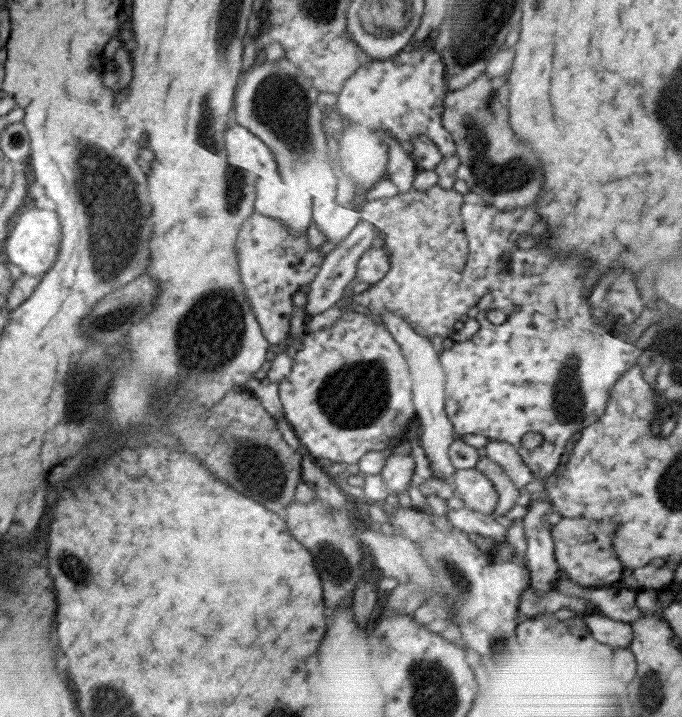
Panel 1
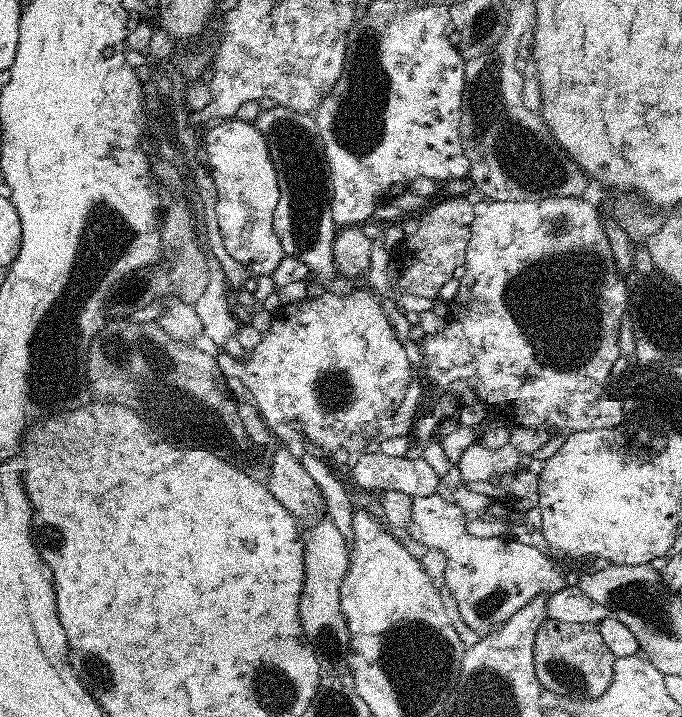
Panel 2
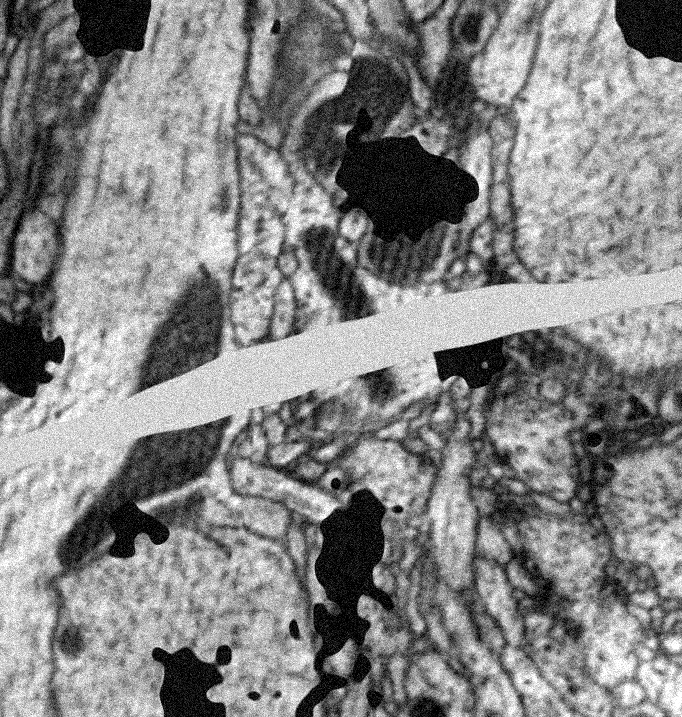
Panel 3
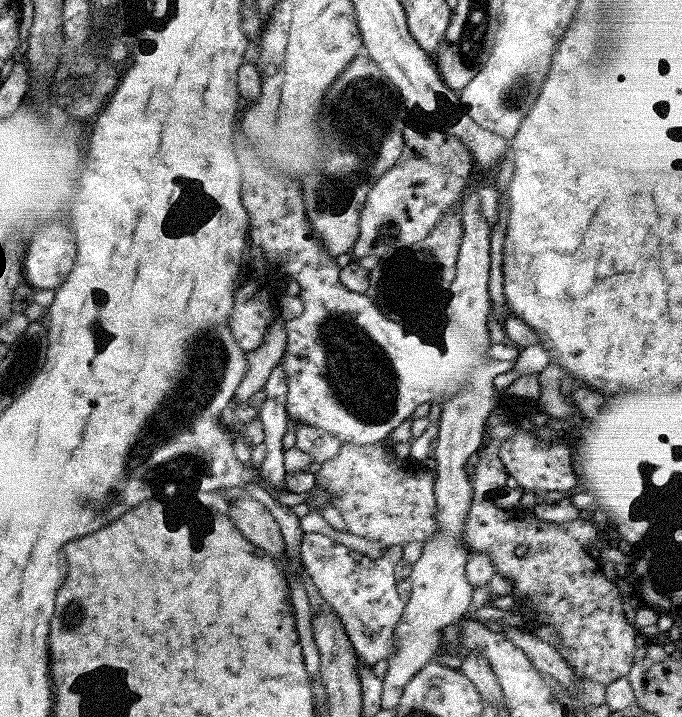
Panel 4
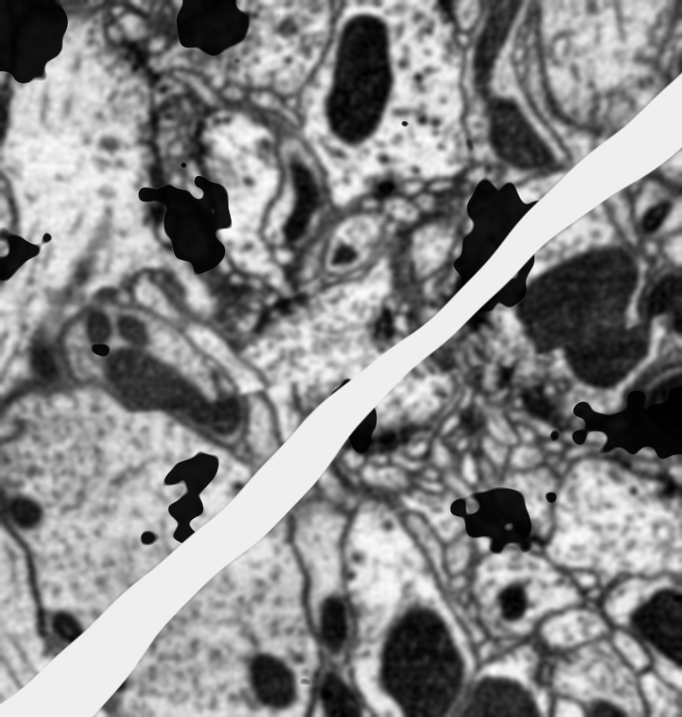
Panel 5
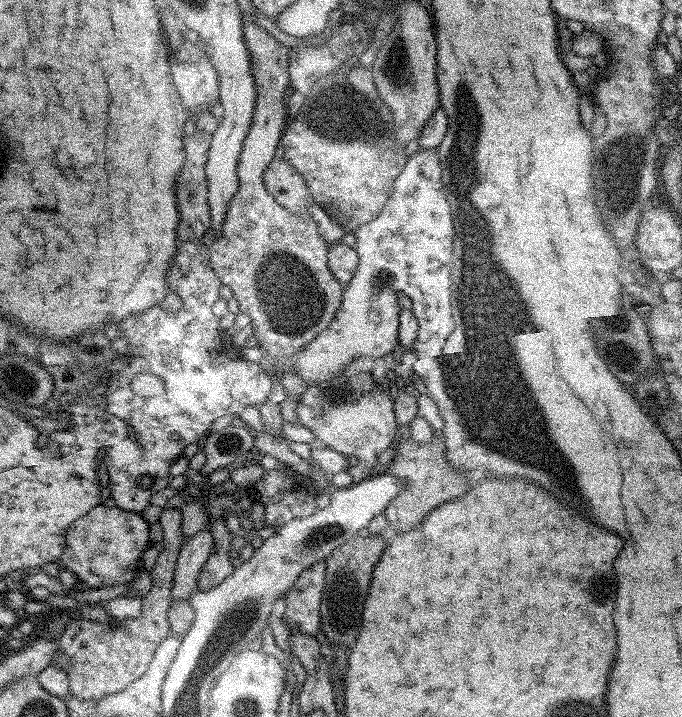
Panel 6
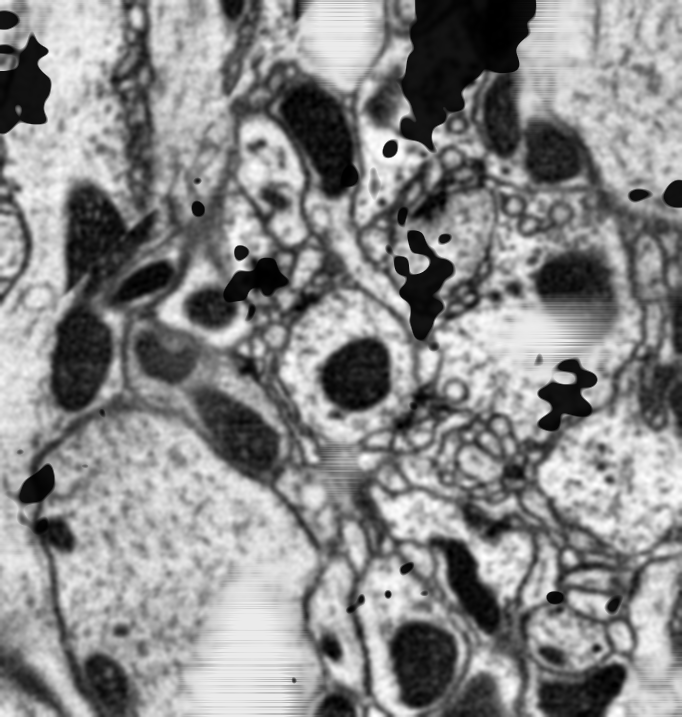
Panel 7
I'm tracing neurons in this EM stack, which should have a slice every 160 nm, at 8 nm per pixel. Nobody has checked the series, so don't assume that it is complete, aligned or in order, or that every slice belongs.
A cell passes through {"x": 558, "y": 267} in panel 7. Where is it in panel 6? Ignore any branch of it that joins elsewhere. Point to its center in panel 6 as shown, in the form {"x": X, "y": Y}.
{"x": 206, "y": 383}

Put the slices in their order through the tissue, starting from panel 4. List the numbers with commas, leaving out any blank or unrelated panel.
4, 3, 6, 1, 7, 2, 5

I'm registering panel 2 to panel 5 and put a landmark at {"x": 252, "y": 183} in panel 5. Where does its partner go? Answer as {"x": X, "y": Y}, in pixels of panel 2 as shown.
{"x": 258, "y": 189}

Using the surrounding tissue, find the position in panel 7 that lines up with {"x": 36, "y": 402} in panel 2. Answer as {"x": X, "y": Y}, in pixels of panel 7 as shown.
{"x": 62, "y": 388}

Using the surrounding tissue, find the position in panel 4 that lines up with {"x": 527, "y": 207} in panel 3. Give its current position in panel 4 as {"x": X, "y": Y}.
{"x": 527, "y": 244}

